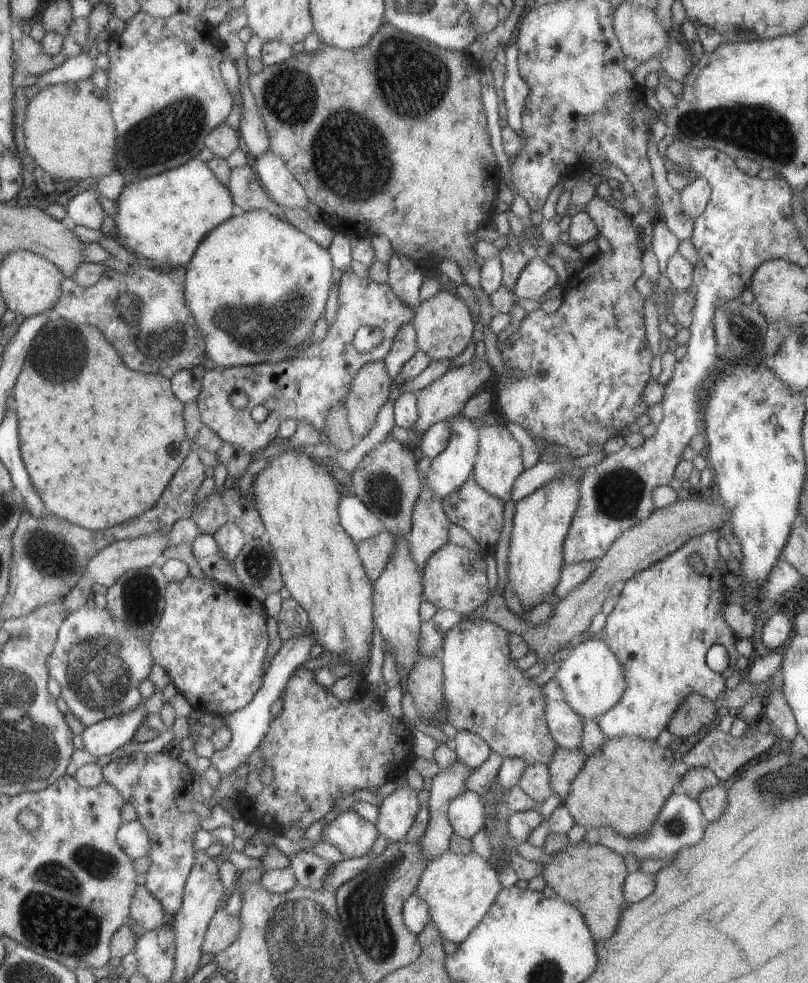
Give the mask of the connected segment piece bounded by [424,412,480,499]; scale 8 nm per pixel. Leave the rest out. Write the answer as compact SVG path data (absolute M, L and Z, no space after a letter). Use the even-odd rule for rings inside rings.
M460 412L449 417L448 422L452 428L448 444L438 456L432 459L428 472L424 473L430 490L440 499L458 492L458 488L462 488L462 484L473 476L474 463L479 451L480 430L472 419Z

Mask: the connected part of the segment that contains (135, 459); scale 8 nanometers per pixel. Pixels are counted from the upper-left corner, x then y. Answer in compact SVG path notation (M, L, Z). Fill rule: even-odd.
M50 312L49 316L48 322L42 326L34 342L30 344L30 350L24 358L24 368L18 375L12 394L17 404L15 413L18 418L22 460L48 514L94 532L103 531L114 525L124 524L150 510L166 490L182 461L195 446L188 440L184 424L184 403L174 394L171 379L161 374L134 372L126 368L126 364L122 364L118 356L118 351L110 346L110 342L106 342L106 337L95 326L76 324L54 312Z

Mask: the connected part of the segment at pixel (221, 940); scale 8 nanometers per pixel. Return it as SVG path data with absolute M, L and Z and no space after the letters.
M222 906L210 919L202 945L203 952L217 955L227 946L234 944L240 934L240 928L242 928L240 916L230 914Z

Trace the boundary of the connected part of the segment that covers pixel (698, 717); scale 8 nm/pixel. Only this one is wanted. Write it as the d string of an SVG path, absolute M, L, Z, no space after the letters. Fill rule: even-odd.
M688 694L686 699L672 714L667 729L676 737L688 738L702 728L710 726L718 706L700 694Z

